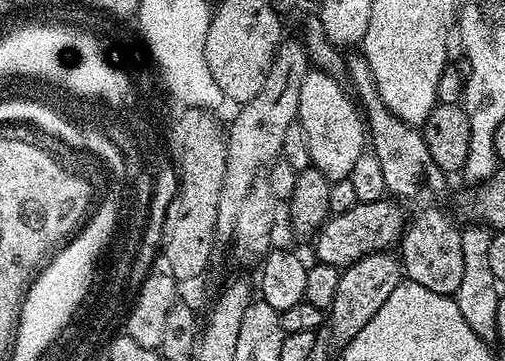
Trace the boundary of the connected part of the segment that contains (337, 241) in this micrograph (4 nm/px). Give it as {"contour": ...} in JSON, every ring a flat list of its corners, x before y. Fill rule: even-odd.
{"contour":[[384,197,376,202,359,202,353,208,349,208,349,212,330,215,314,235,314,257,325,264,346,268,370,254,390,251,403,236,405,210,403,218,402,209,404,210,404,207,398,201]]}

